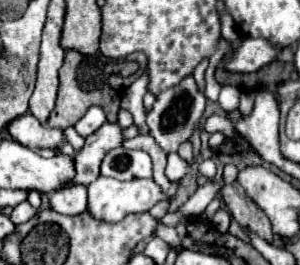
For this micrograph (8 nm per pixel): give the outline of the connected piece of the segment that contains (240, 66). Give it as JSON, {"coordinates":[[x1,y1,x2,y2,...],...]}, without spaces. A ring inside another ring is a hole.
{"coordinates":[[246,37,242,39,242,45,234,51,230,59,224,59,224,67,228,71,238,71,238,73,252,73,258,71,260,67,272,63,280,55,280,47,272,45,268,39,254,39]]}

